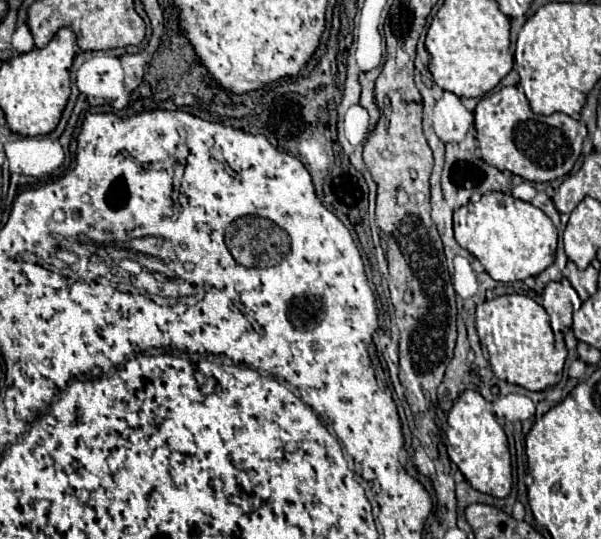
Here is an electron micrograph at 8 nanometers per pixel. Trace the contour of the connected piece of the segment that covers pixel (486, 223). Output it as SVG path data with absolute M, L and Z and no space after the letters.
M507 193L483 195L477 203L467 203L453 213L457 243L481 261L491 279L501 283L523 281L545 271L557 249L557 229L551 219L527 201L513 199Z

